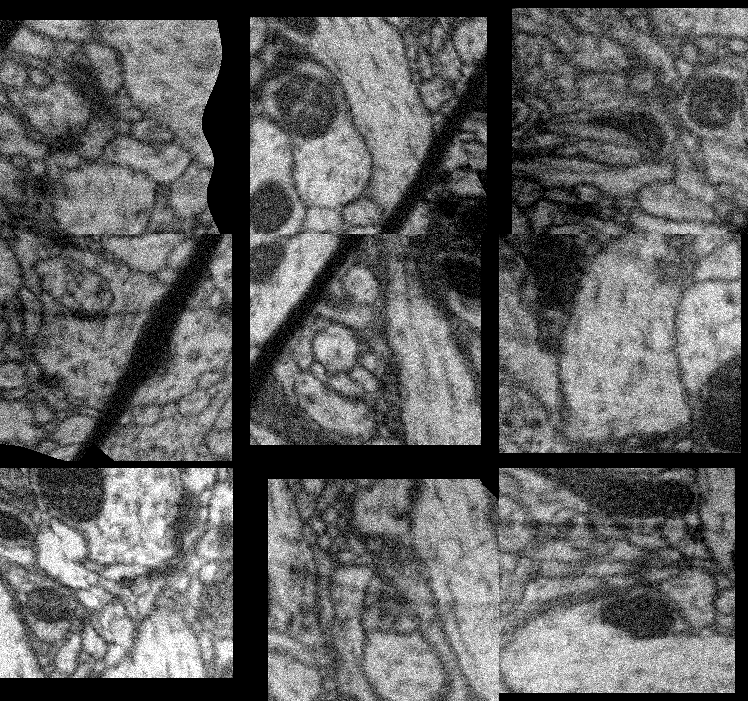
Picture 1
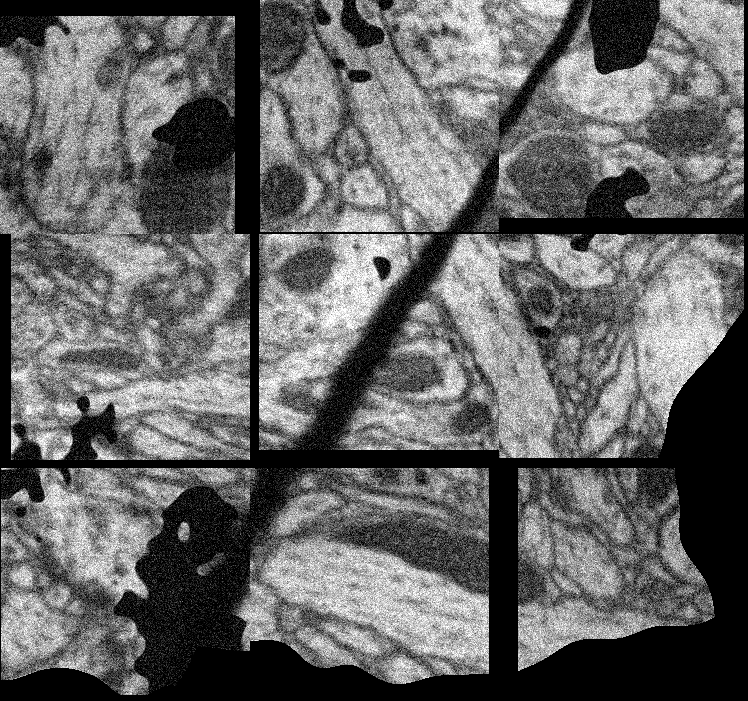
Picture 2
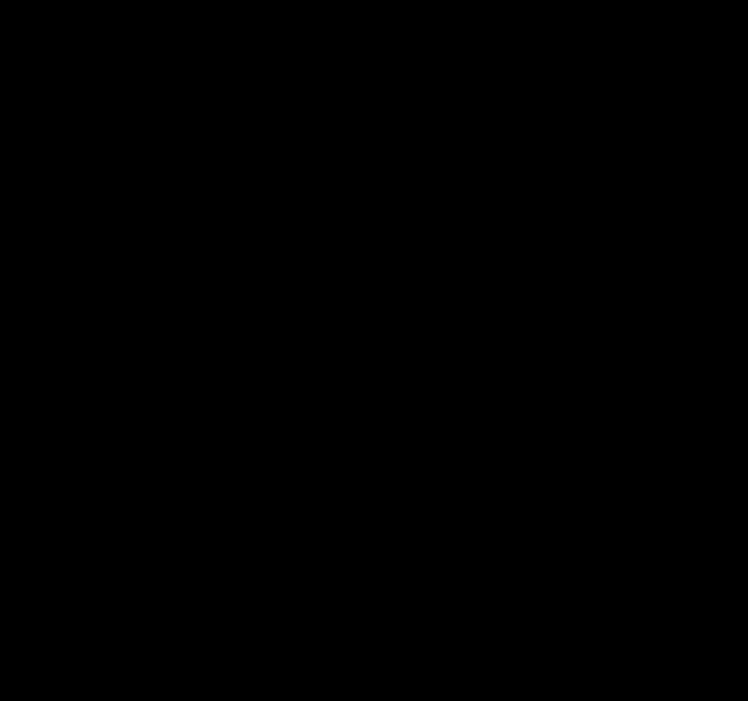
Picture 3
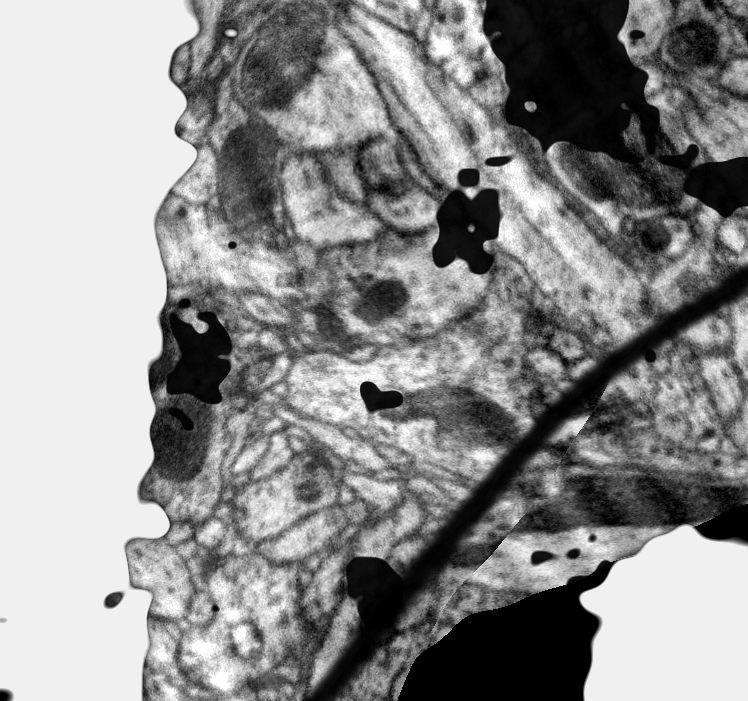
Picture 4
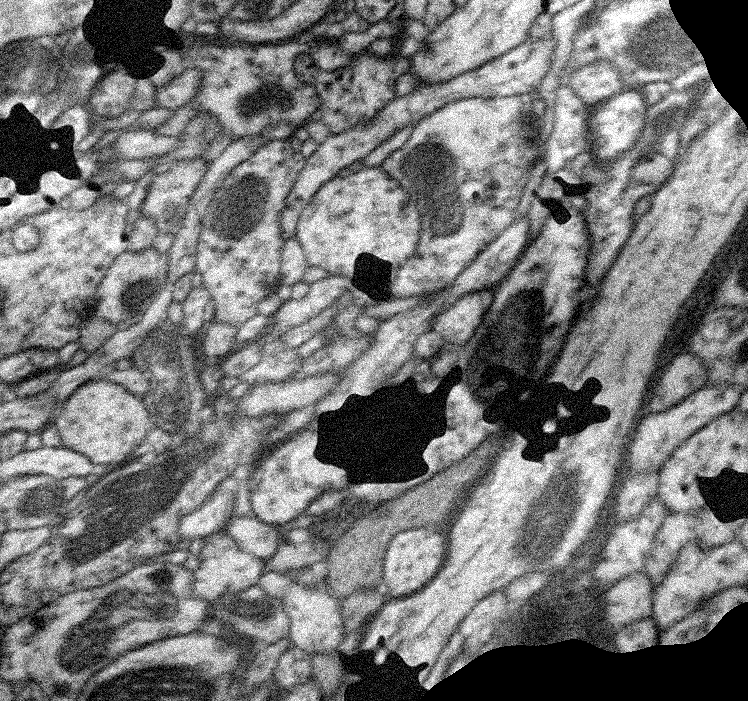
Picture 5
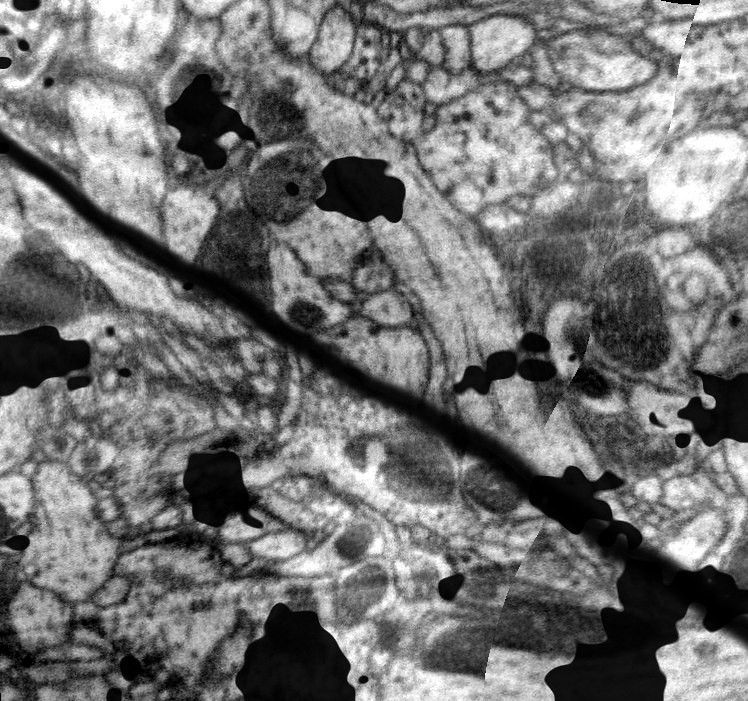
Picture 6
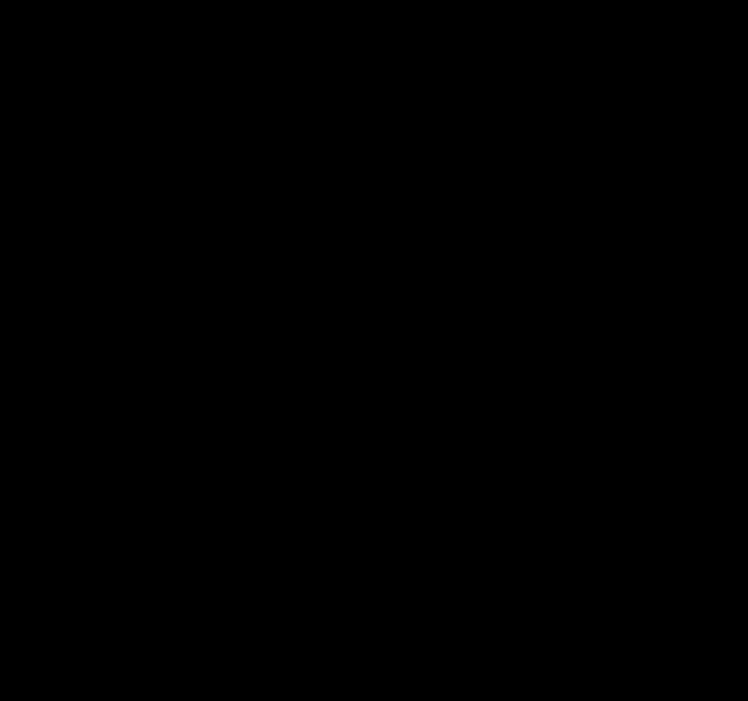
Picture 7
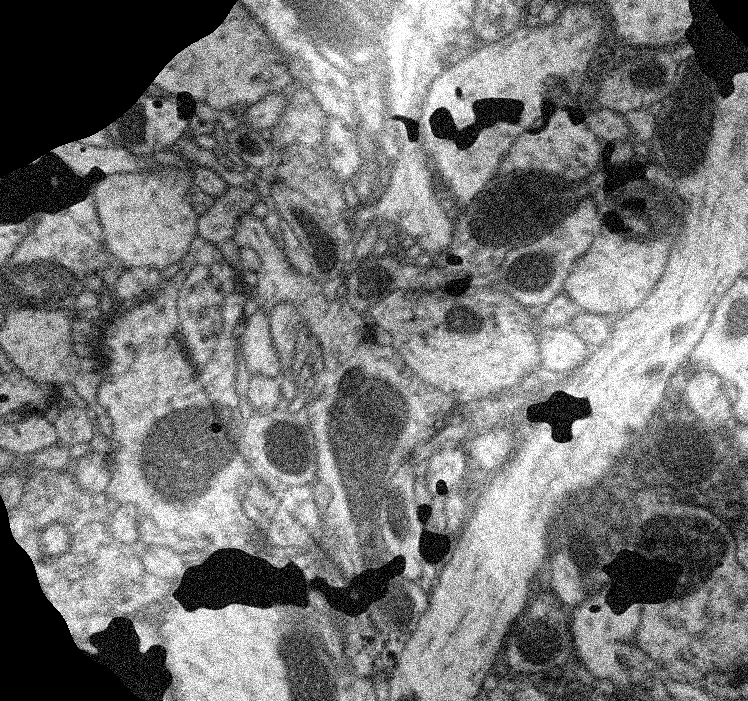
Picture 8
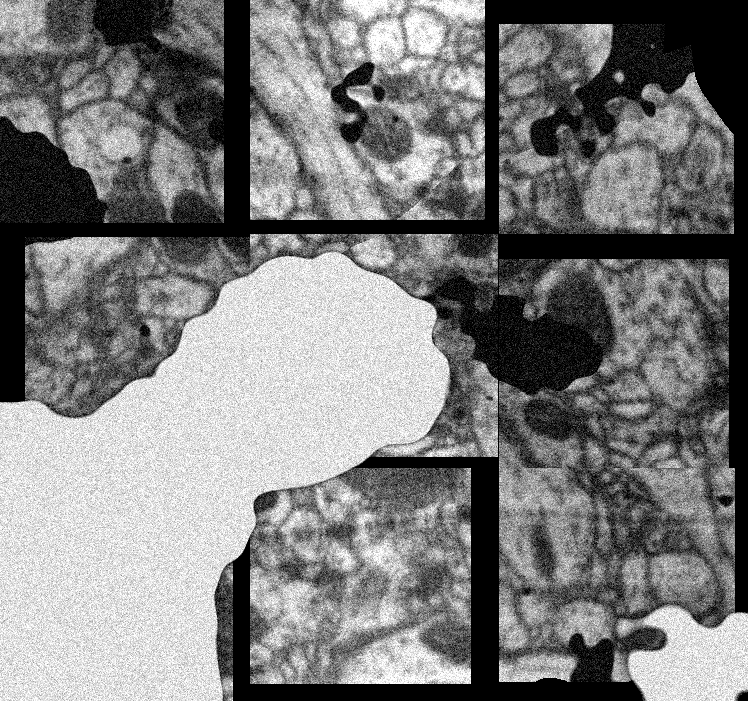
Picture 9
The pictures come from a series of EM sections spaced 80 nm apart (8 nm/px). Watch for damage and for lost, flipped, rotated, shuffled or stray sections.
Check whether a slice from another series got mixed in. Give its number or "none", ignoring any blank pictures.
5

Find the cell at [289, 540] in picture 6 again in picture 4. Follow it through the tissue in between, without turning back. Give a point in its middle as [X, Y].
[315, 532]

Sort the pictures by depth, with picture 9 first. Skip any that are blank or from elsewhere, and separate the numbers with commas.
9, 1, 8, 2, 6, 4

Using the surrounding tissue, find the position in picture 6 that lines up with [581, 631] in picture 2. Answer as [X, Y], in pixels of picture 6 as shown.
[695, 662]

